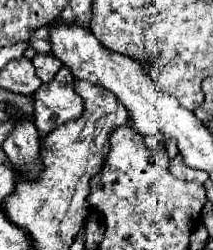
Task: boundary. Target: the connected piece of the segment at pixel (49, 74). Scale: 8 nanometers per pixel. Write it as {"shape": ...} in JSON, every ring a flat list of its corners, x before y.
{"shape":[[40,53,32,59,32,63,34,63,36,75,42,79,42,83,52,81,56,71,62,67,62,63,54,55,40,55]]}

